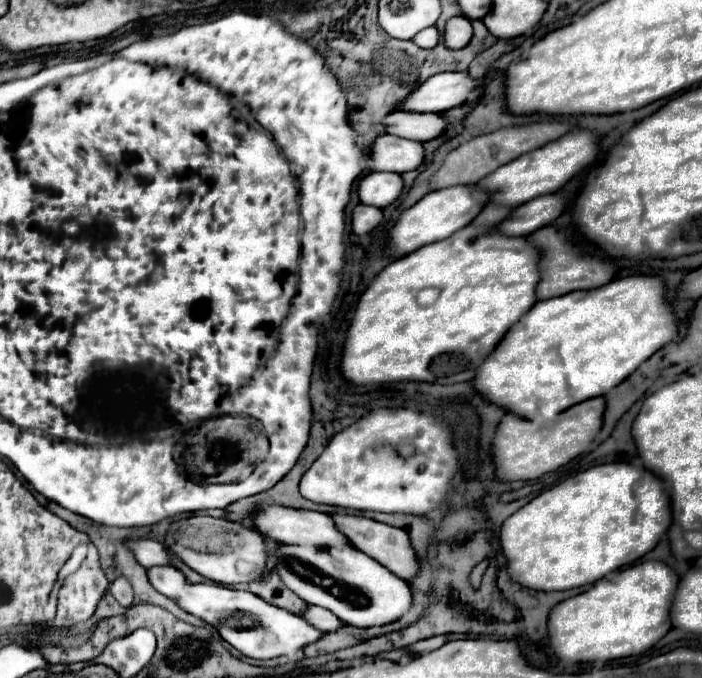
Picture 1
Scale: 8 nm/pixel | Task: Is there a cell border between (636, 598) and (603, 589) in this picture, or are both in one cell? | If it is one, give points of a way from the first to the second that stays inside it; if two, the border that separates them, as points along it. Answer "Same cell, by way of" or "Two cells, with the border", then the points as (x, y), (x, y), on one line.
Same cell, by way of (620, 592)

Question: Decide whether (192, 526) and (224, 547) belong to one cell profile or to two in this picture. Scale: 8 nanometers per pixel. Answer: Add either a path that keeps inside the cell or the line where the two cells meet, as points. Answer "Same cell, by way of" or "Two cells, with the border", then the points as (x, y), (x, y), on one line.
Same cell, by way of (205, 539)

